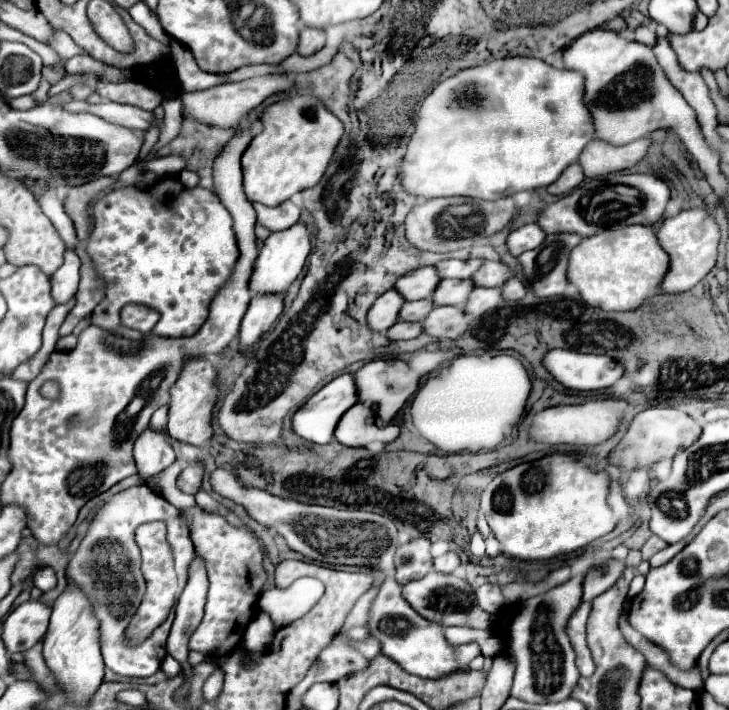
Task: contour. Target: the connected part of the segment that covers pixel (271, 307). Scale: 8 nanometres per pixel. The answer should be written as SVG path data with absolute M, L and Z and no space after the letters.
M254 296L240 326L238 352L246 354L282 314L282 296Z

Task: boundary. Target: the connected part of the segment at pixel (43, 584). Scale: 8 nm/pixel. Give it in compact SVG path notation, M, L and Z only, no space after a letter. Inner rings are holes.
M48 566L46 568L40 568L38 572L34 572L32 580L34 580L34 586L40 588L42 592L48 592L48 590L52 590L56 586L56 574Z

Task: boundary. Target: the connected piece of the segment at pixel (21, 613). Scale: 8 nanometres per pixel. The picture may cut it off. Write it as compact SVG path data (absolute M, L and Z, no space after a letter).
M38 600L20 604L4 622L2 640L10 652L26 652L36 646L48 630L50 608Z

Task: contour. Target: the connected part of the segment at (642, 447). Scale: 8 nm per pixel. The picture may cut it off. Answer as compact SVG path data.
M648 408L642 410L628 434L624 436L624 440L618 446L618 466L626 468L626 470L634 470L634 468L642 468L648 466L652 462L658 462L660 458L668 456L674 458L674 454L684 446L690 446L702 432L702 426L696 424L688 414L676 410L676 408Z

